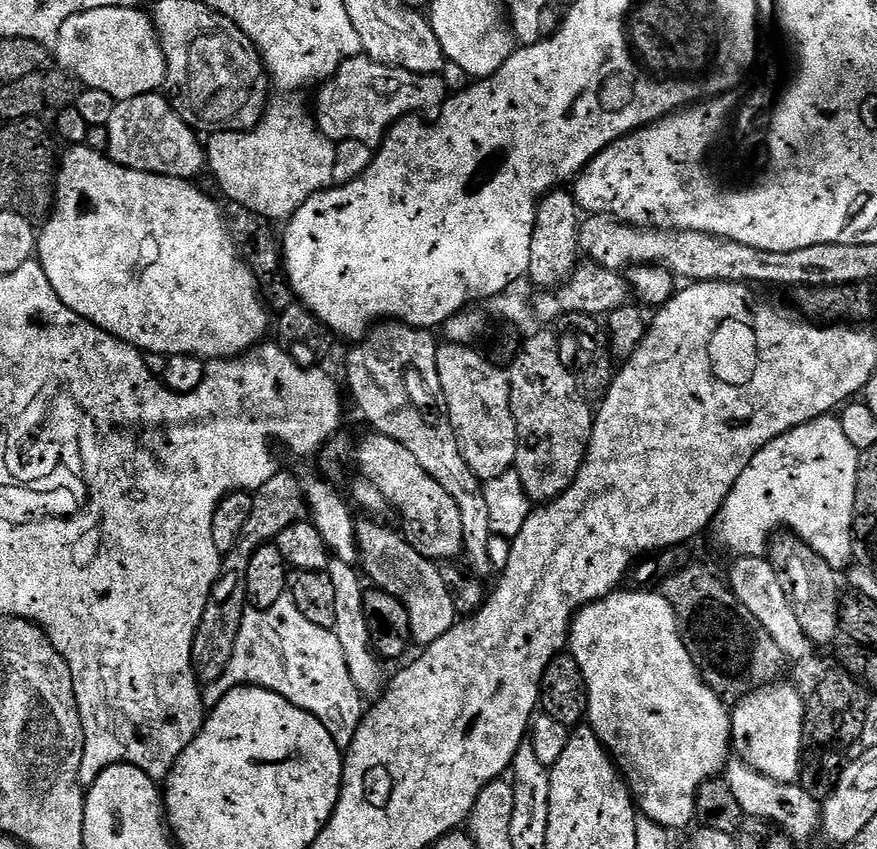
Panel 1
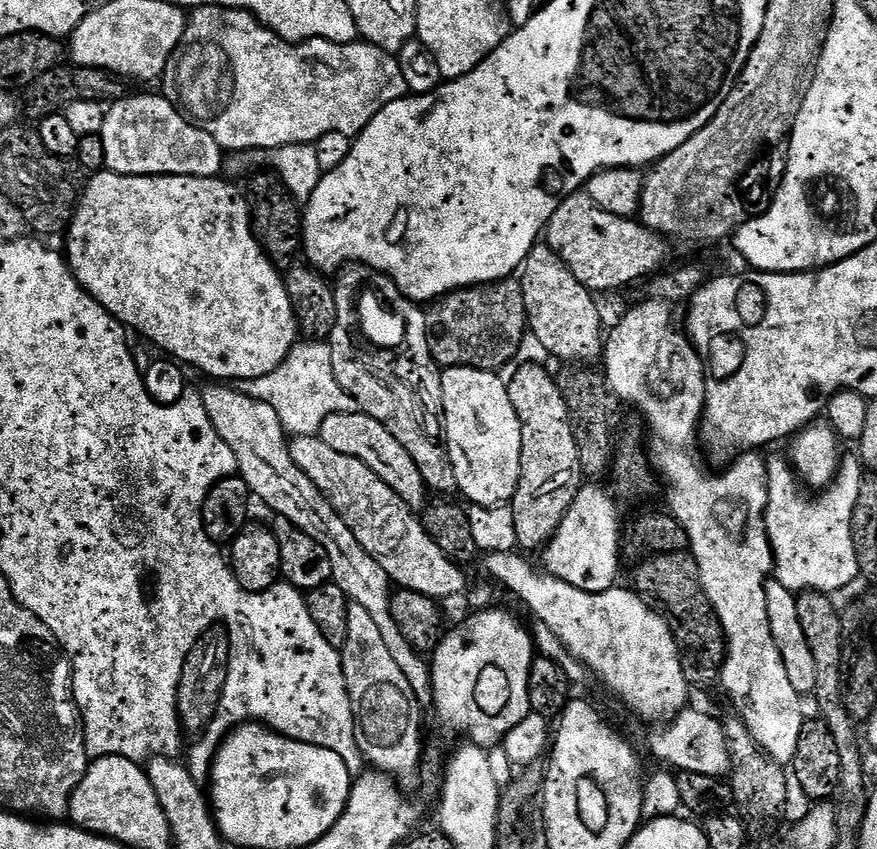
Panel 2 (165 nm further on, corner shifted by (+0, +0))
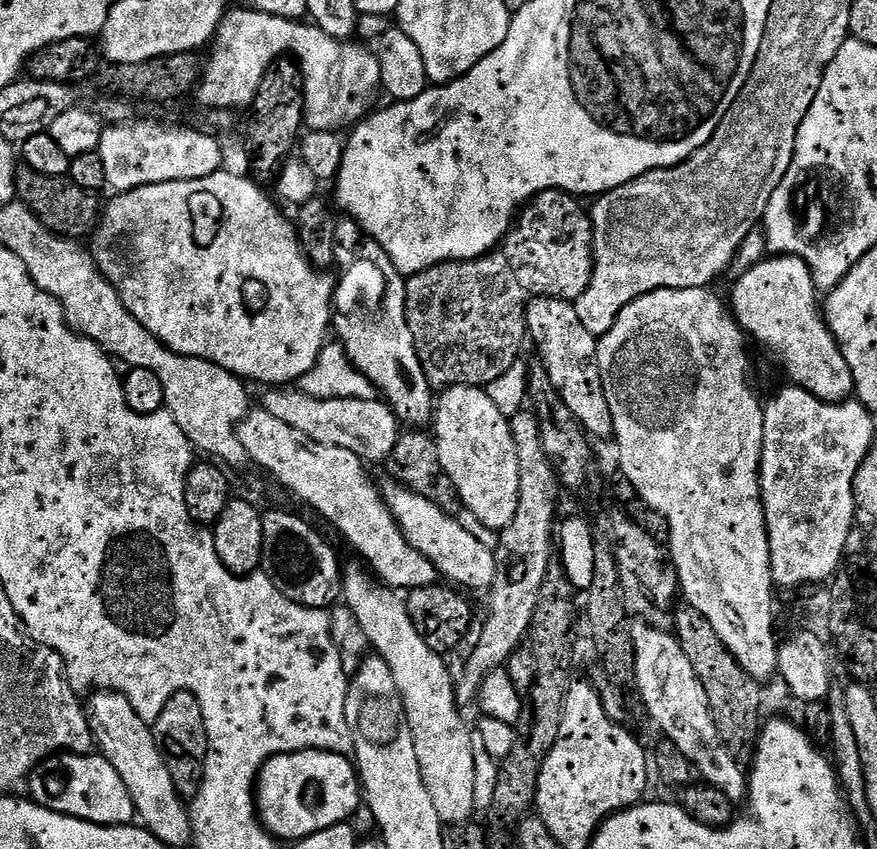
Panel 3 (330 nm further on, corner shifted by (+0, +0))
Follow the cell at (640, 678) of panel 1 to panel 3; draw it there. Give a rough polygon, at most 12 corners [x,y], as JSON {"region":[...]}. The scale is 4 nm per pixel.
{"region":[[403,488],[384,501],[414,546],[453,585],[491,589],[495,551],[455,515]]}

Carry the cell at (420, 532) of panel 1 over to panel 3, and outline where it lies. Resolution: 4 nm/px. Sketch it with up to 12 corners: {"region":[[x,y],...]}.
{"region":[[276,386],[263,411],[369,465],[402,428],[383,399],[323,400]]}

